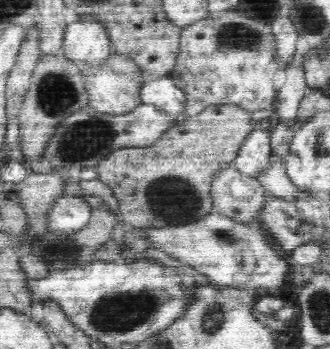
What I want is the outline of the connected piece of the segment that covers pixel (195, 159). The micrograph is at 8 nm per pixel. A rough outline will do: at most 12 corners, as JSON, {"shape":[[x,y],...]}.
{"shape":[[209,106],[95,167],[128,227],[199,221],[257,124]]}

